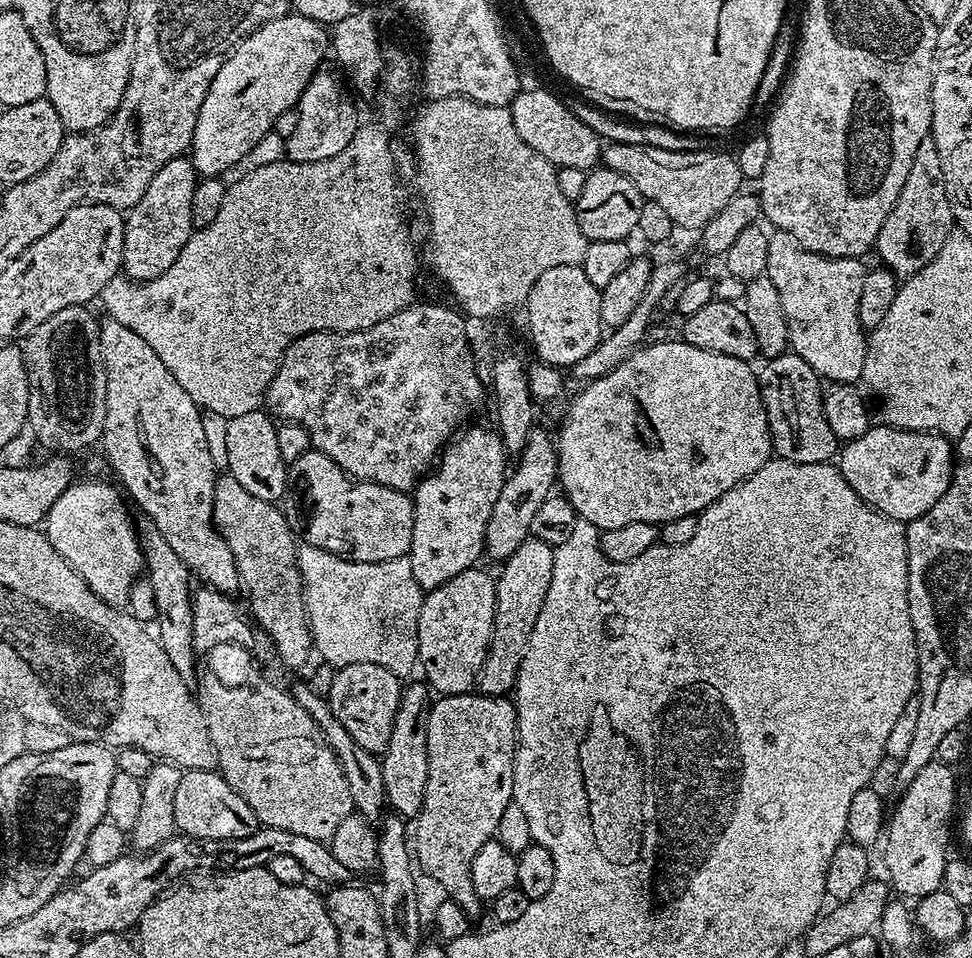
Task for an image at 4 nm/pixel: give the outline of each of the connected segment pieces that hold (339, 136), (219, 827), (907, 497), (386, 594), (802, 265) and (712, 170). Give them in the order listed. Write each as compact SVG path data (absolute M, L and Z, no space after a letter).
M317 69L300 95L297 104L300 122L294 135L285 141L285 157L290 161L320 162L332 158L350 144L359 128L360 118L351 96L344 91L341 73L337 69L326 69Z
M216 770L184 772L182 782L178 782L178 795L174 798L174 818L176 819L177 829L183 835L193 836L194 838L214 838L215 840L250 838L250 834L254 834L256 829L261 827L260 820L254 814L254 810L250 810L250 806L246 806L244 799L224 781L223 776Z
M877 423L839 449L838 467L850 486L875 512L901 522L926 514L952 481L954 444L939 432L915 432Z
M304 542L297 547L296 558L304 581L304 605L308 615L308 628L312 631L312 646L315 655L320 655L319 659L323 663L339 670L358 662L370 662L386 666L386 670L401 678L408 678L412 671L417 671L420 658L418 614L422 610L426 592L418 586L418 582L414 582L414 569L407 556L377 564L354 562Z
M779 230L773 231L769 235L768 241L770 242L770 247L768 247L766 253L766 275L770 278L770 282L774 282L774 287L778 289L778 298L782 298L782 314L786 314L788 343L791 351L797 352L802 358L802 362L810 362L810 366L815 370L817 376L825 381L833 384L856 384L862 374L862 366L866 366L866 350L868 349L868 336L865 328L862 326L862 322L858 318L858 298L862 298L862 282L866 271L865 261L855 256L838 258L837 256L823 256L817 252L811 252L802 248L788 232Z
M608 142L602 148L602 164L603 167L630 178L630 182L634 182L634 186L638 186L638 190L643 194L645 200L658 202L658 206L662 206L662 210L666 210L666 214L670 214L673 225L677 229L703 230L710 222L710 218L714 218L721 212L725 208L726 202L730 202L730 198L734 198L742 190L742 177L738 170L736 157L732 154L727 156L724 150L679 152L678 150L662 150L658 146L650 146L649 144L613 144Z

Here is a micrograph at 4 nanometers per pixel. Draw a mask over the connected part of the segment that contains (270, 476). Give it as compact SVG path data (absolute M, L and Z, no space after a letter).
M267 411L238 414L227 421L224 428L224 460L228 463L227 475L236 479L254 498L279 501L284 487L290 484L290 472L278 451L277 421Z

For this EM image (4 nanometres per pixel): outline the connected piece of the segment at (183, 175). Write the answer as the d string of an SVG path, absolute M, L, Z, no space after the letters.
M187 155L174 158L154 174L146 194L138 198L124 218L124 262L122 272L133 282L147 282L166 274L182 254L182 246L193 234L194 190L198 183L196 167Z

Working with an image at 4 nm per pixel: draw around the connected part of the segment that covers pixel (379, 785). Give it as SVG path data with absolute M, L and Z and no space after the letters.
M307 683L291 685L290 691L292 697L298 702L298 706L302 706L302 710L306 710L306 714L310 714L310 718L314 718L314 722L320 727L320 732L326 738L326 742L334 750L336 757L340 759L342 772L346 774L346 780L350 782L353 809L370 821L379 821L386 812L386 786L382 782L382 766L377 753L367 752L365 748L358 746L358 742L354 742L354 738L350 738L346 726L342 726L342 722L338 722L338 718L334 718L327 699L318 695Z

